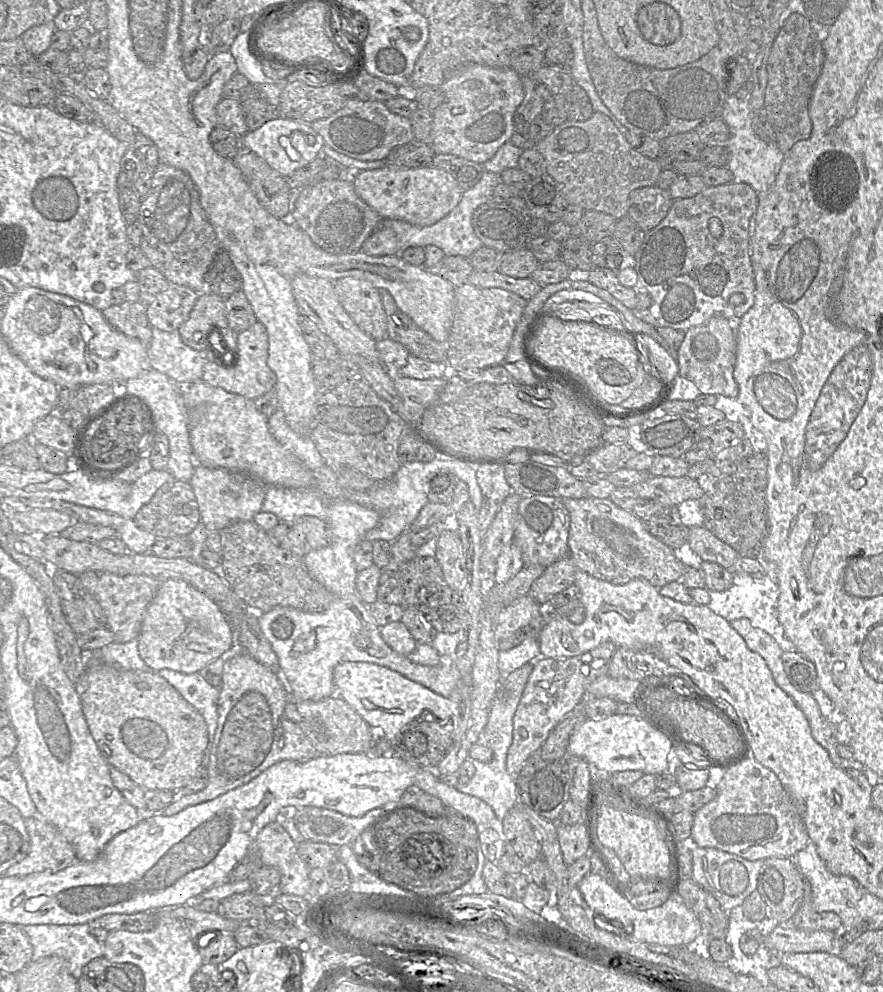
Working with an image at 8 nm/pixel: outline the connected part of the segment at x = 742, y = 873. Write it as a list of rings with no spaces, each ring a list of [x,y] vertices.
[[[696,847],[692,851],[693,880],[708,891],[720,903],[722,909],[731,911],[742,906],[745,899],[757,889],[758,876],[764,860],[749,861],[735,854],[716,848]]]

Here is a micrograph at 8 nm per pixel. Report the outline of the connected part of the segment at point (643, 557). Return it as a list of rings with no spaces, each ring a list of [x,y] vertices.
[[[587,496],[582,499],[566,498],[562,501],[570,515],[567,549],[562,558],[570,561],[577,569],[615,585],[626,584],[634,579],[645,579],[652,586],[661,588],[668,583],[681,581],[687,567],[677,558],[675,550],[650,534],[641,519],[631,511],[616,506],[609,498]]]

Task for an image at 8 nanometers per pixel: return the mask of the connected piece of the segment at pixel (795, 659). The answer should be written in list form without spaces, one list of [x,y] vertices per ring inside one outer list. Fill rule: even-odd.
[[[799,652],[782,654],[784,670],[791,683],[800,691],[813,694],[820,689],[815,665]]]

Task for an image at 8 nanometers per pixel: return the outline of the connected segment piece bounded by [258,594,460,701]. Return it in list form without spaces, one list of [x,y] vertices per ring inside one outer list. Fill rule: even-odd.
[[[357,594],[334,598],[322,613],[305,613],[290,607],[276,607],[258,614],[262,633],[276,653],[279,674],[285,681],[289,697],[294,701],[319,701],[336,695],[333,680],[335,667],[345,661],[369,662],[388,667],[433,692],[456,699],[460,673],[452,661],[426,666],[410,661],[392,650],[382,639],[379,626],[369,613],[368,606]]]

